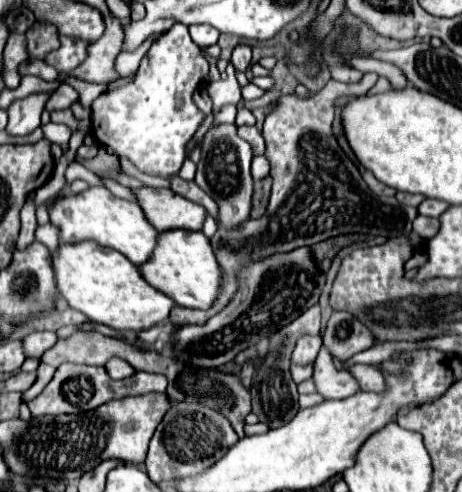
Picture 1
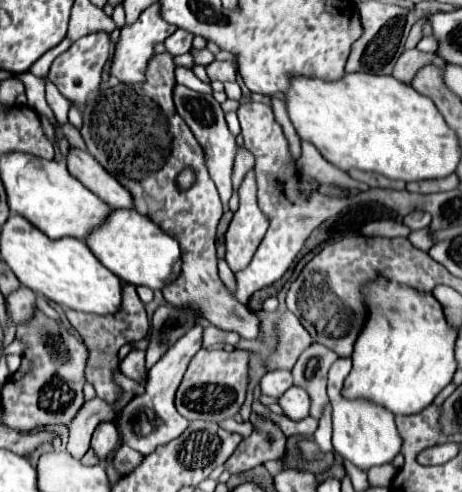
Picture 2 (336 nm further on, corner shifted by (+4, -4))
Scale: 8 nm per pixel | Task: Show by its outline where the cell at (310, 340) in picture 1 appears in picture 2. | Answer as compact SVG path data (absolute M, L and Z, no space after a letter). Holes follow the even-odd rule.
M286 369L268 371L268 373L262 377L262 381L260 381L262 393L264 393L264 395L272 395L272 397L282 397L282 393L286 393L292 385L294 385L292 371L286 371Z

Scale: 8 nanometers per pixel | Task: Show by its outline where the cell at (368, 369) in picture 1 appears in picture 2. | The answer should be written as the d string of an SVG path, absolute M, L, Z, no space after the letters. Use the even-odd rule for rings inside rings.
M338 359L330 367L330 375L328 375L328 397L334 409L332 411L332 425L334 425L332 445L336 453L340 453L346 461L350 461L360 471L366 473L370 467L392 463L394 457L402 453L402 437L396 429L394 415L390 411L384 411L374 403L348 403L346 399L340 399L340 387L346 375L350 373L350 369L352 369L350 359Z

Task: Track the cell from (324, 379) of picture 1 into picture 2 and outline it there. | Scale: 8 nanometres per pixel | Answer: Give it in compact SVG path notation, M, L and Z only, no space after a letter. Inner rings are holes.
M290 387L282 397L280 397L280 407L284 409L286 417L300 421L310 415L310 397L302 387Z

